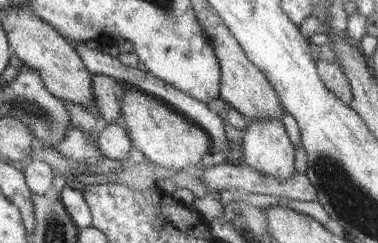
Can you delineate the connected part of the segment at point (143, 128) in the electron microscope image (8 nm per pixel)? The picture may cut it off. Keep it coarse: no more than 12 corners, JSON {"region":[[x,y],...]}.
{"region":[[142,91],[120,123],[152,165],[180,171],[211,152],[206,132]]}

